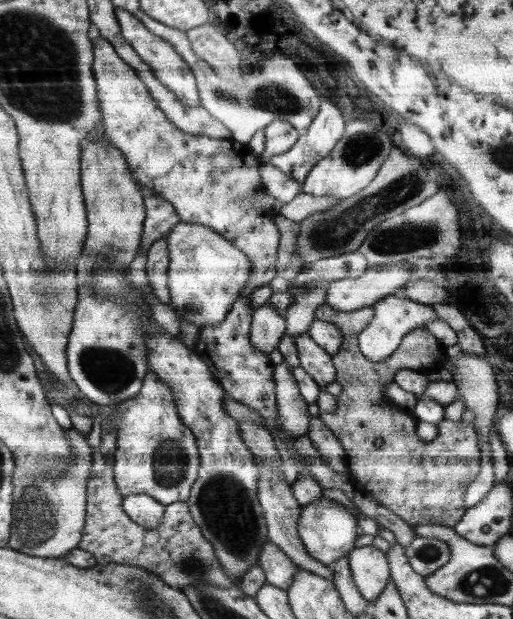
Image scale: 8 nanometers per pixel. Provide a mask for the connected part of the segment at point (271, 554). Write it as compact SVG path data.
M273 543L263 545L259 559L257 559L257 565L263 568L266 583L285 591L289 590L291 581L297 575L298 565L295 565L291 558Z

